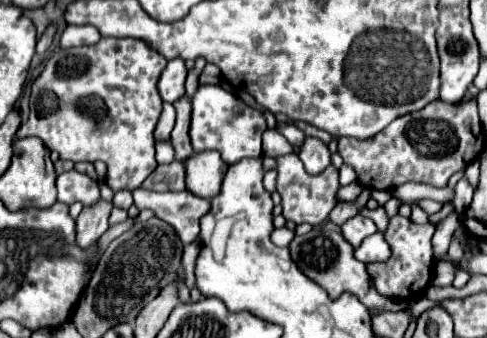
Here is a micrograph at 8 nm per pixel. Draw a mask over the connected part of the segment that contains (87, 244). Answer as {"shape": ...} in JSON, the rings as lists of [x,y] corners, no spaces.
{"shape":[[[104,199],[94,207],[84,207],[82,213],[76,219],[76,243],[80,249],[90,249],[108,229],[108,217],[110,217],[112,205]]]}

